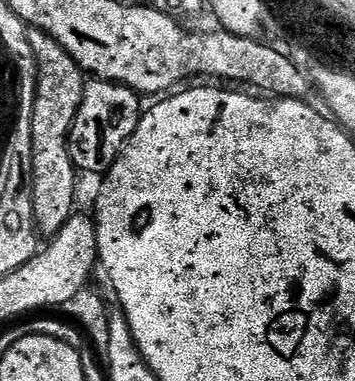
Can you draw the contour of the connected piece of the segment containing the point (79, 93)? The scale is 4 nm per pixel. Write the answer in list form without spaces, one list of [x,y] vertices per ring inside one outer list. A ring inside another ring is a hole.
[[[30,28],[29,42],[31,51],[35,55],[37,64],[37,90],[33,104],[33,118],[31,119],[31,147],[33,148],[33,206],[37,220],[37,232],[51,239],[75,215],[73,204],[77,201],[77,177],[79,171],[73,165],[69,154],[69,132],[77,118],[79,103],[83,103],[83,91],[87,84],[86,74],[67,55],[67,51],[51,35],[41,29]]]

